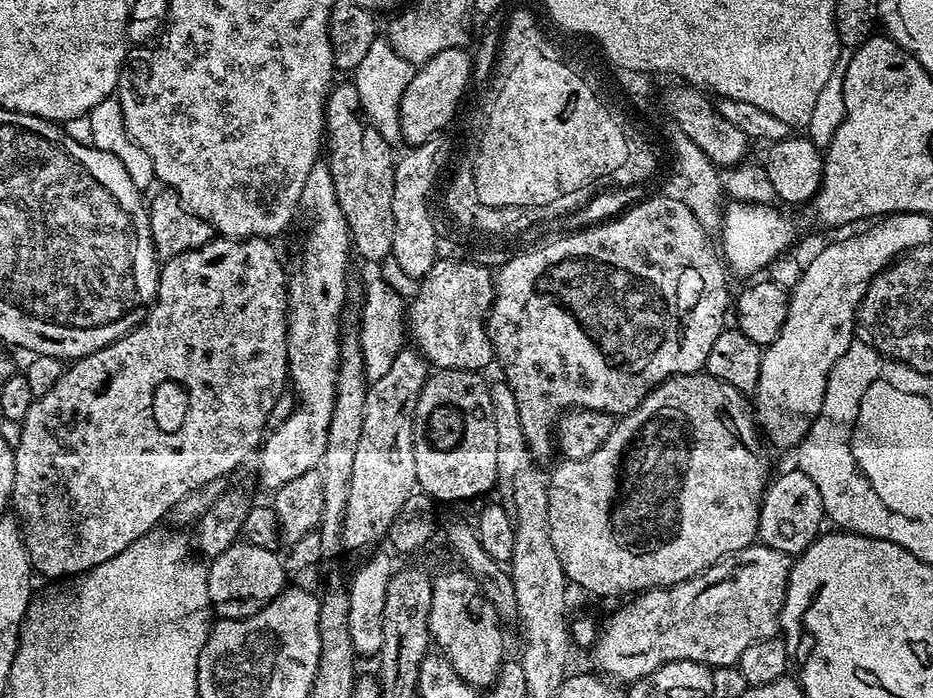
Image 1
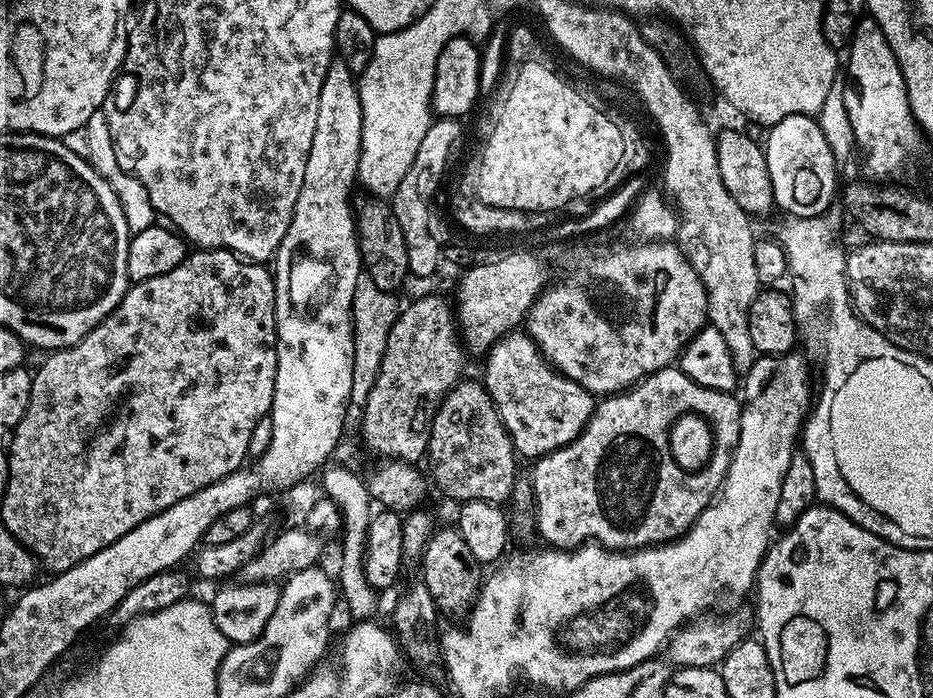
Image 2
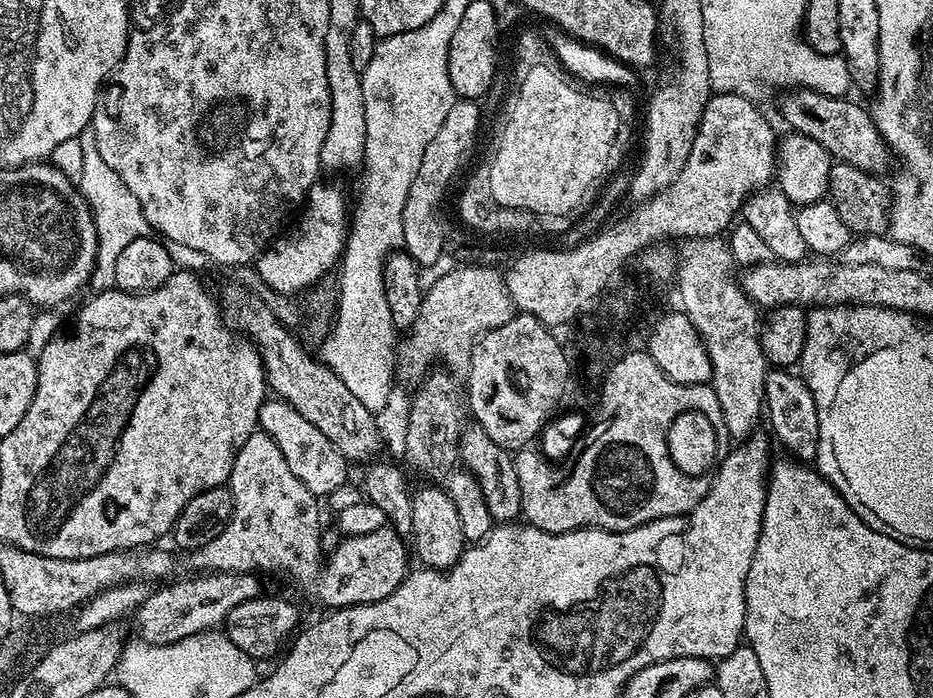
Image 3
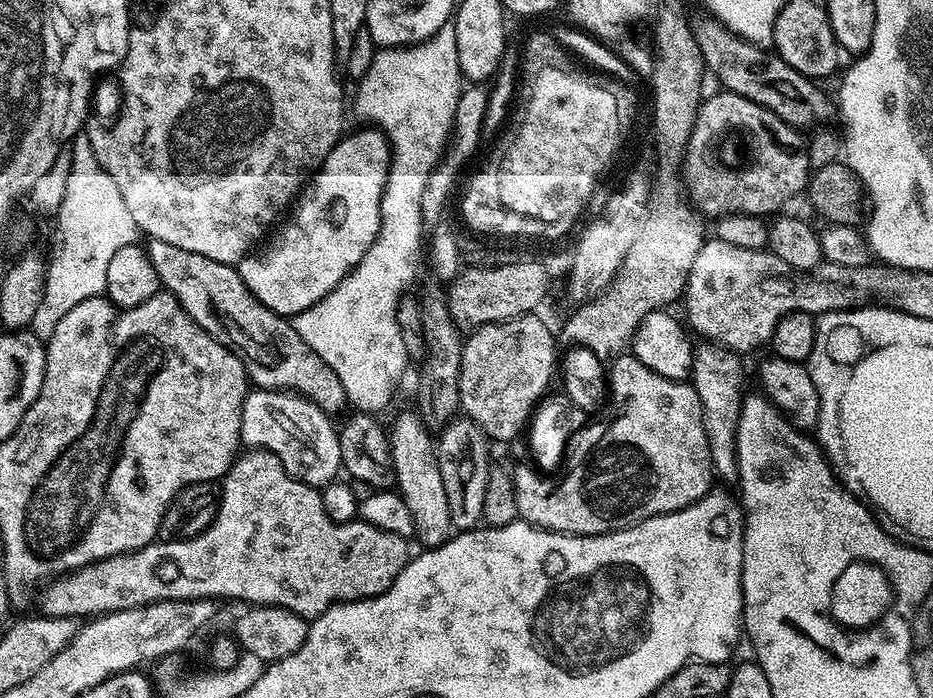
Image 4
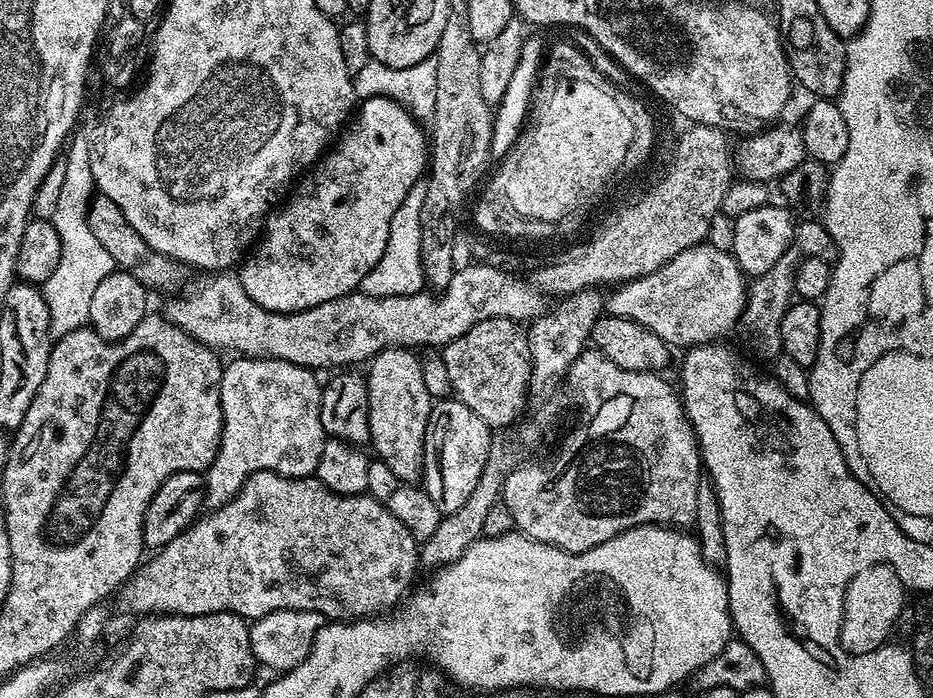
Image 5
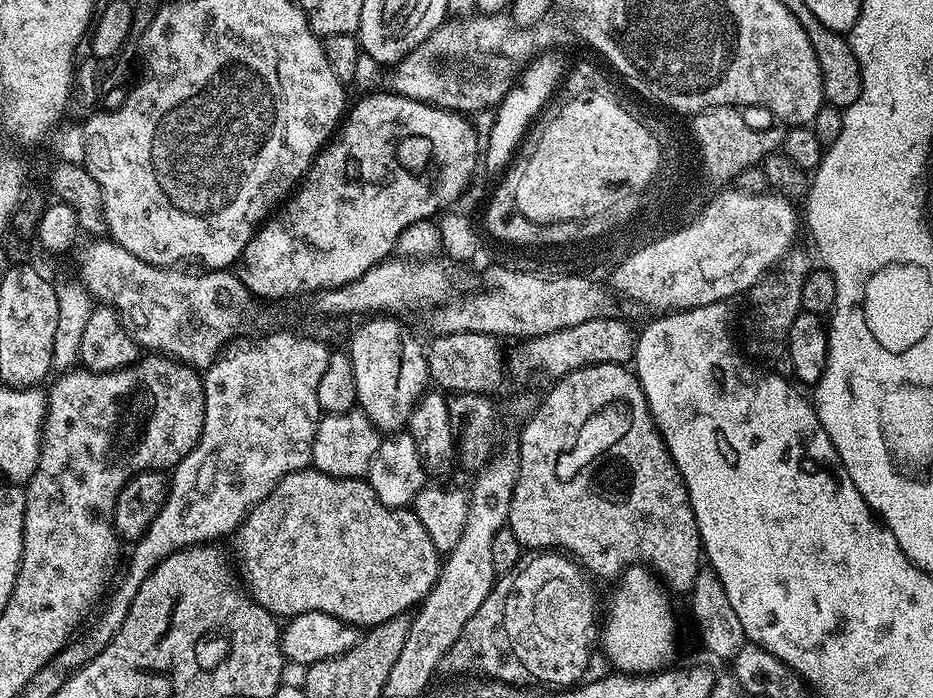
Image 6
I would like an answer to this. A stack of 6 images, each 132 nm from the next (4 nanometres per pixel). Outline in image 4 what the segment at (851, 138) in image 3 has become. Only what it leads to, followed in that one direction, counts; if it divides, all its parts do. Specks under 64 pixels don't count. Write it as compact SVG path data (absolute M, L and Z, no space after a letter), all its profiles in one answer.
M710 14L704 16L691 21L692 33L702 51L705 67L718 78L725 91L763 106L795 128L812 123L827 110L828 100L811 77L799 74L775 51L766 53L761 45L742 39L716 17Z

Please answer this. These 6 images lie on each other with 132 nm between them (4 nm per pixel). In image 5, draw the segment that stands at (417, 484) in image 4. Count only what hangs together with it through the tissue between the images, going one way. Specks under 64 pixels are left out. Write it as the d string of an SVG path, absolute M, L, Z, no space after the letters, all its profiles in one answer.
M388 348L372 357L366 371L370 448L402 482L419 481L424 470L424 439L434 399L427 393L420 362L421 357L411 348Z

